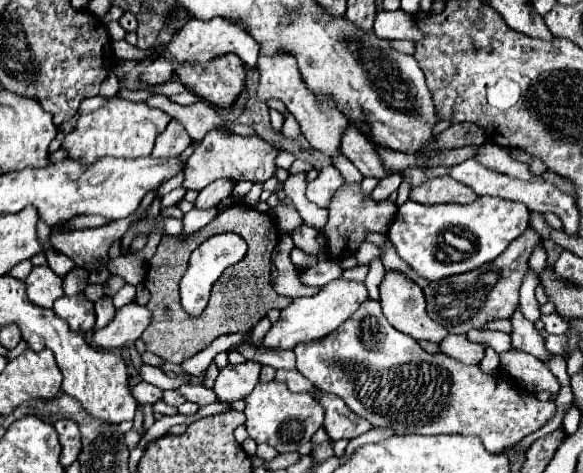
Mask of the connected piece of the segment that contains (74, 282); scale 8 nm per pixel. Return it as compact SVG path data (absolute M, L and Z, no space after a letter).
M73 268L71 272L67 272L63 276L63 292L65 292L65 296L73 296L77 292L83 292L85 286L87 286L87 278L89 278L89 272L85 268Z

